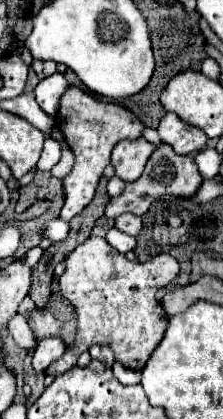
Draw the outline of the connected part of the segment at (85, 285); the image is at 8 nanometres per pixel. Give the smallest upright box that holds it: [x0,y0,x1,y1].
[46,236,178,376]

